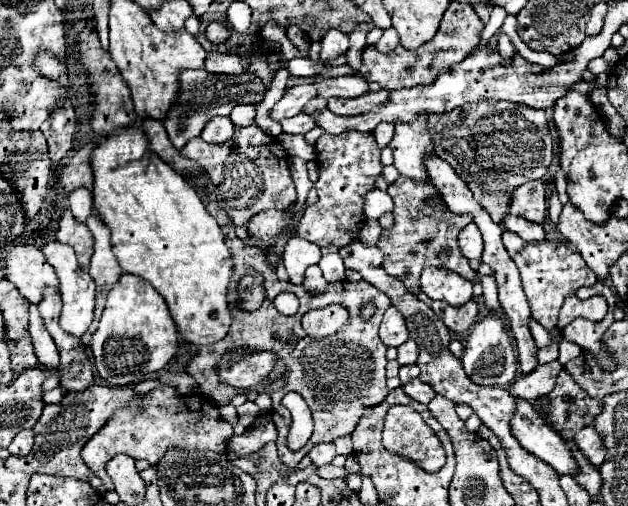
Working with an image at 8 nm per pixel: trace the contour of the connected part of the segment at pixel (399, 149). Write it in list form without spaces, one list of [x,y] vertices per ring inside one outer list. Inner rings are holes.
[[[417,118],[415,122],[395,124],[395,136],[391,140],[393,148],[393,166],[415,180],[417,184],[431,184],[425,168],[427,156],[435,156],[431,134],[427,130],[427,118]]]

